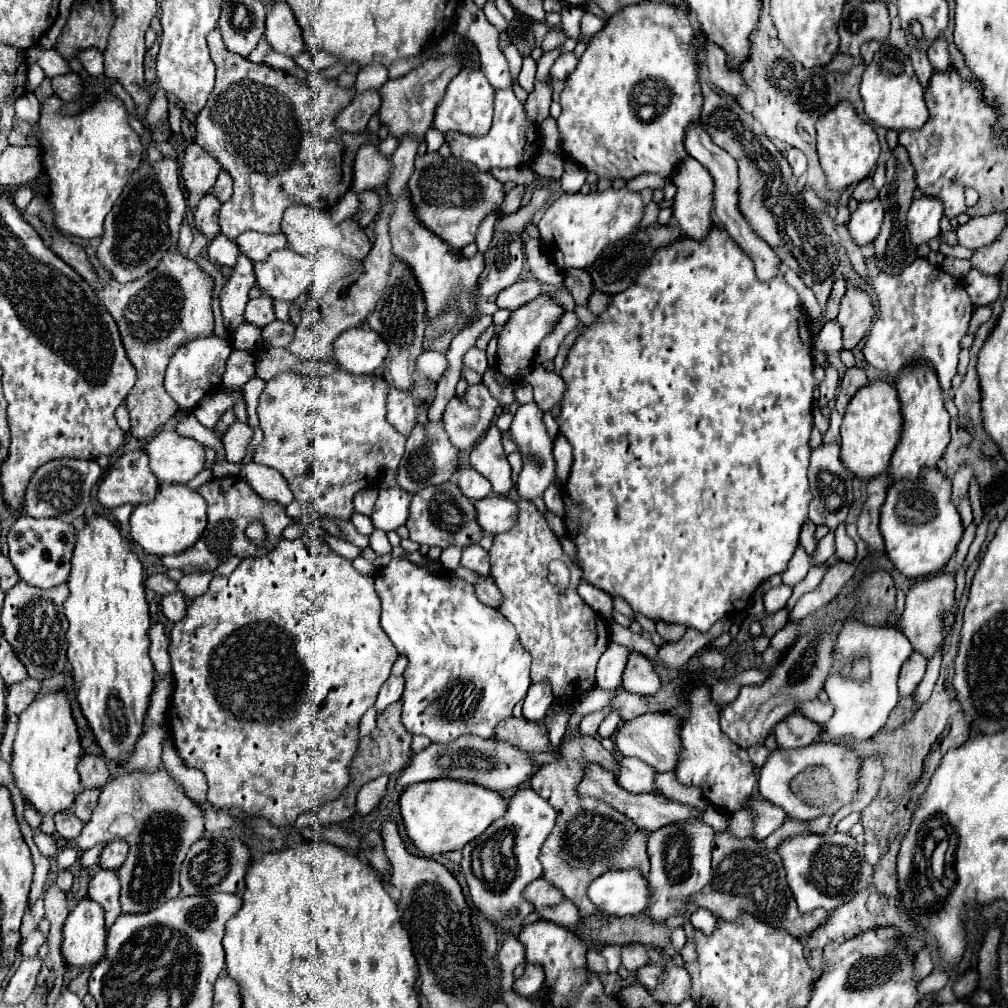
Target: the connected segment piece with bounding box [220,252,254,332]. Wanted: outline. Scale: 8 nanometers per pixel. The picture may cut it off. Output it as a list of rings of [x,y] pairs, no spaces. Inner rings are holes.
[[[240,252],[234,272],[228,278],[224,290],[220,292],[222,316],[228,332],[234,332],[234,328],[244,322],[244,308],[246,308],[246,302],[250,300],[248,290],[252,286],[254,286],[254,264],[246,254]]]

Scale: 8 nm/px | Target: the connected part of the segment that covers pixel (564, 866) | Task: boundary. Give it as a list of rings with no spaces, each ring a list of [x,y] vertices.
[[[570,736],[564,738],[560,744],[560,756],[550,762],[542,764],[540,770],[532,776],[532,788],[548,800],[548,804],[556,810],[556,826],[552,834],[546,838],[540,862],[544,866],[544,880],[558,886],[562,894],[576,904],[580,910],[580,918],[596,914],[592,910],[592,902],[588,900],[588,886],[594,878],[608,870],[622,870],[622,868],[636,868],[644,876],[648,876],[648,832],[640,830],[630,818],[614,810],[612,806],[600,802],[598,798],[576,794],[576,782],[584,778],[584,770],[588,764],[596,762],[604,766],[604,770],[616,774],[618,760],[614,754],[604,750],[604,746],[592,736]]]

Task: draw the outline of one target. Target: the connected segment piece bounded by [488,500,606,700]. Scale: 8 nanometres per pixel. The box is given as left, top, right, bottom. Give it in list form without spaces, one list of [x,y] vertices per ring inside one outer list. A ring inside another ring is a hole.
[[[518,500],[518,524],[510,532],[494,536],[488,554],[492,562],[490,576],[504,596],[500,612],[516,626],[522,646],[532,656],[532,682],[548,682],[556,698],[576,700],[586,694],[594,686],[596,662],[604,652],[596,648],[596,640],[604,638],[606,624],[578,596],[576,586],[582,572],[564,556],[562,544],[546,518],[530,502]],[[552,560],[562,560],[570,570],[566,590],[556,590],[548,580]]]

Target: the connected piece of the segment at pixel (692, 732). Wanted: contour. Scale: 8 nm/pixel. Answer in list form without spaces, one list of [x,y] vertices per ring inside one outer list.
[[[700,686],[688,694],[690,714],[682,720],[680,740],[682,750],[676,766],[676,776],[686,786],[698,786],[702,796],[714,808],[736,812],[744,808],[744,802],[750,800],[752,790],[756,788],[754,766],[748,760],[746,750],[736,746],[726,734],[722,734],[718,724],[718,708],[710,702],[710,690]]]

